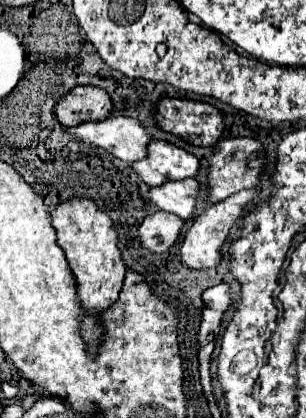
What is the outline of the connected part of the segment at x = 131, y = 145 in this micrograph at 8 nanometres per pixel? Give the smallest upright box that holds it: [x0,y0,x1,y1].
[68,116,152,164]

